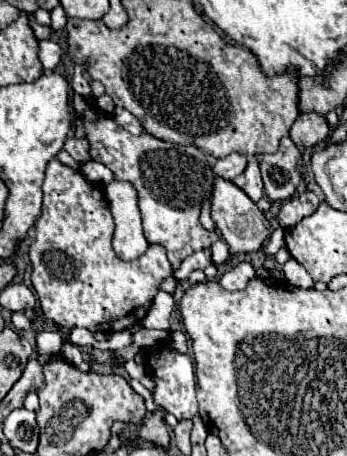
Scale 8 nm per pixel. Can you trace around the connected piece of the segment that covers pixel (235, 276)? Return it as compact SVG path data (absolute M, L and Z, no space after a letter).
M241 261L239 265L235 265L231 271L223 273L223 277L219 279L219 285L227 291L241 291L247 287L247 283L255 279L255 271L251 267L251 263Z

